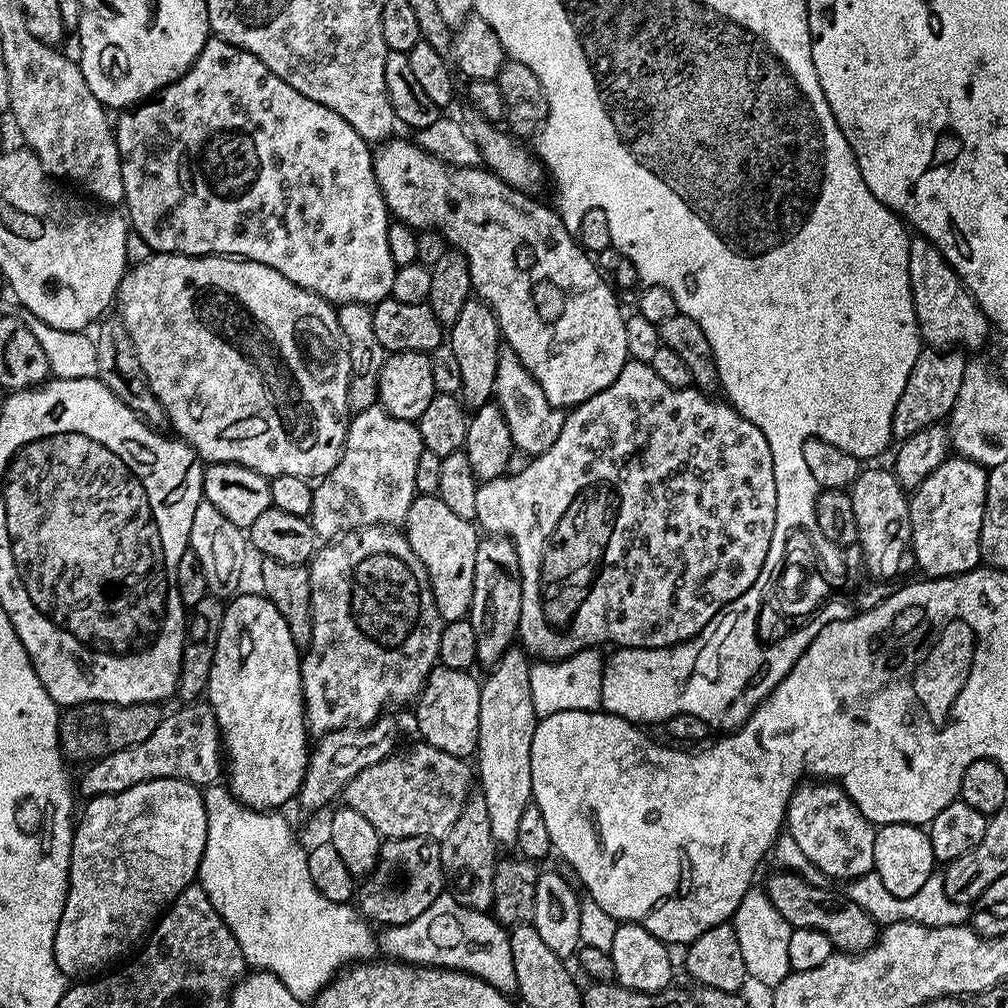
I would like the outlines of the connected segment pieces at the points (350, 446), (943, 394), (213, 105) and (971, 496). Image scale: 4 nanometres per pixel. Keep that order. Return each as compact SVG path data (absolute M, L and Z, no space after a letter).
M372 402L353 420L349 419L344 434L344 449L340 461L312 489L312 529L321 541L331 542L341 534L369 524L396 526L404 521L412 501L418 493L415 488L415 474L419 455L424 451L419 427L413 421L394 418L379 403Z
M928 346L920 351L914 370L910 370L910 378L906 378L906 390L902 390L898 406L894 406L892 435L897 441L910 438L918 434L918 430L926 430L926 426L939 424L951 417L958 390L962 390L967 365L965 353L960 350L937 350Z
M210 38L205 42L204 48L198 54L196 61L173 84L167 84L155 98L149 98L135 106L129 107L127 110L121 111L117 116L120 117L115 117L114 131L116 133L116 146L118 148L118 154L120 155L120 170L122 172L122 190L124 191L122 204L123 207L128 207L126 216L130 221L131 227L149 244L153 253L175 254L178 256L231 256L241 260L253 260L254 262L265 264L274 270L278 270L278 274L282 274L290 282L294 282L300 288L305 288L307 292L313 292L315 296L321 296L321 298L333 306L339 306L341 304L367 304L369 306L375 306L380 301L391 297L392 287L394 286L394 274L396 273L397 267L394 258L390 258L390 246L386 243L386 230L390 223L390 213L384 207L384 199L380 194L380 187L376 182L376 175L372 170L374 152L370 147L369 141L363 140L354 130L354 126L350 126L350 122L346 122L341 116L334 114L334 110L330 110L321 104L315 104L310 98L298 94L294 90L294 86L282 82L282 78L278 78L278 74L271 72L261 60L254 58L254 54L250 54L241 48L235 48L234 45L226 43L225 40Z
M949 458L943 460L938 466L938 470L934 470L926 478L926 482L922 482L922 486L911 497L910 503L912 505L912 527L918 530L918 534L913 535L912 550L916 554L916 568L921 573L927 574L932 578L939 578L942 576L959 576L961 572L971 572L973 568L981 563L980 559L980 527L982 526L982 518L984 517L984 503L986 502L986 490L988 489L988 472L981 468L980 465L973 462L973 460L966 460L963 458Z

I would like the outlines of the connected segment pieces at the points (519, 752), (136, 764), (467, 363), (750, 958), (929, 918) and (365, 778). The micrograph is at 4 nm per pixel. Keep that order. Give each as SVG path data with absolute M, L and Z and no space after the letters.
M519 647L509 648L508 653L489 672L492 673L483 677L480 685L474 764L478 769L478 788L480 784L479 791L486 802L486 814L490 814L490 830L497 845L512 846L518 838L518 821L526 806L533 803L530 746L534 742L538 717L531 698L531 667Z
M188 702L180 707L184 708L160 719L154 734L150 734L146 742L91 761L85 767L88 769L80 784L78 780L79 795L81 792L84 798L117 796L122 790L130 790L130 786L158 778L185 780L197 786L215 785L222 776L222 741L214 712L206 702Z
M470 298L466 306L462 306L462 314L458 314L458 318L451 324L450 332L450 343L454 355L458 357L459 372L462 373L462 403L468 410L486 406L496 390L496 375L502 351L498 318L492 313L489 304L479 298Z
M749 890L731 918L732 929L738 934L742 962L746 962L749 977L760 984L775 986L788 976L788 947L793 928L770 902L767 891Z
M875 870L858 876L847 885L846 895L848 899L853 900L870 918L875 920L877 925L885 926L887 924L898 923L900 921L912 921L926 925L926 927L950 927L952 925L967 925L970 920L969 905L954 902L946 894L944 877L940 874L930 876L925 885L913 897L896 898L890 894L889 890L882 884Z
M416 742L405 760L399 760L398 756L390 755L359 772L344 787L343 807L358 810L358 814L364 815L382 838L443 840L470 795L468 787L474 784L473 765L465 757L446 754L446 750L438 750L423 742Z

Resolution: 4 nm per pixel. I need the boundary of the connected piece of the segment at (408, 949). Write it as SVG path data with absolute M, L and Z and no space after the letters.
M440 895L430 902L427 910L422 910L418 918L405 924L390 924L381 927L378 932L379 951L388 956L392 962L405 962L421 966L439 966L455 968L458 972L468 972L480 980L485 980L499 992L512 994L516 992L516 975L514 974L514 958L510 954L509 929L501 924L495 916L488 912L479 912L473 908L462 906L453 896Z

